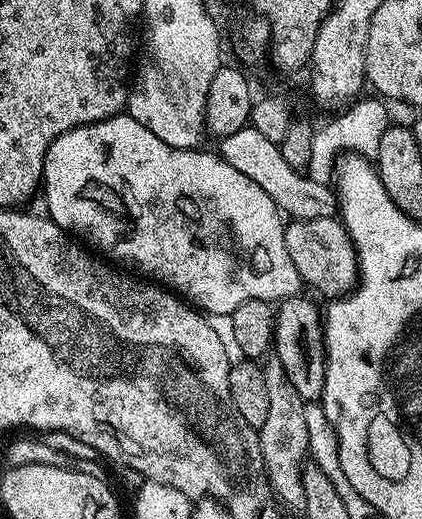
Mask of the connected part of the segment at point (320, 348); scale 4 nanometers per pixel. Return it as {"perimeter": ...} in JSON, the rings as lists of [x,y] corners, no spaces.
{"perimeter":[[[304,296],[285,298],[278,303],[275,312],[275,340],[273,354],[281,360],[285,368],[287,382],[297,388],[304,403],[318,403],[325,388],[325,368],[327,367],[327,347],[323,328],[324,315]]]}

